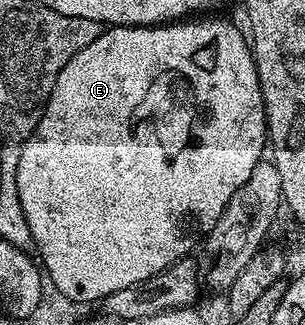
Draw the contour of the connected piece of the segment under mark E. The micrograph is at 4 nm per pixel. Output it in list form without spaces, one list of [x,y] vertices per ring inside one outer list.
[[[190,17],[185,21],[153,27],[110,27],[103,30],[92,45],[80,49],[80,53],[60,69],[60,77],[56,77],[56,85],[52,85],[50,100],[46,102],[33,135],[21,144],[16,189],[20,189],[20,206],[28,220],[28,229],[32,229],[34,251],[57,288],[72,302],[87,305],[97,299],[98,302],[104,301],[112,293],[120,293],[120,289],[148,281],[179,259],[187,258],[190,250],[197,243],[199,246],[216,221],[220,221],[228,201],[232,201],[232,193],[236,193],[236,189],[248,181],[252,169],[263,162],[262,150],[265,152],[268,147],[266,102],[260,89],[254,52],[243,28],[241,31],[226,19],[210,18],[214,17]]]

